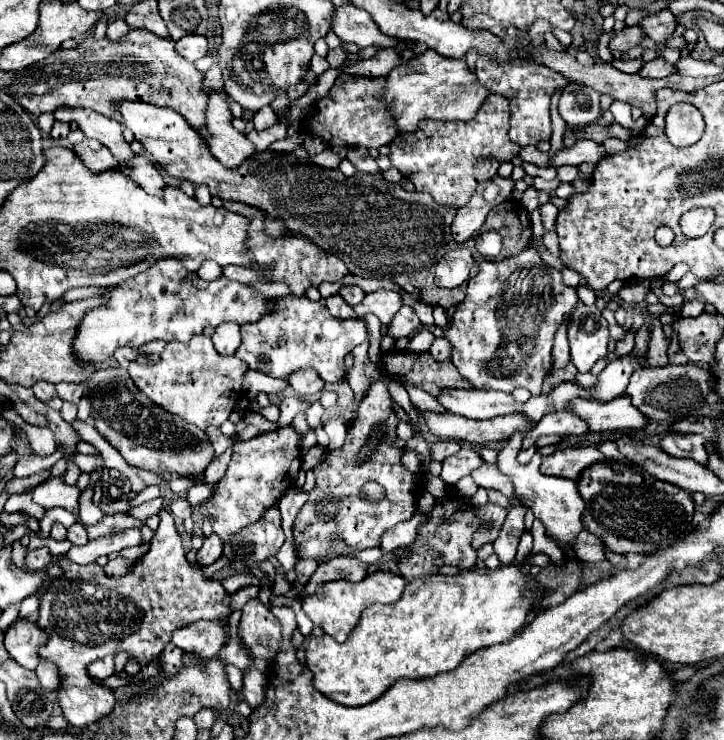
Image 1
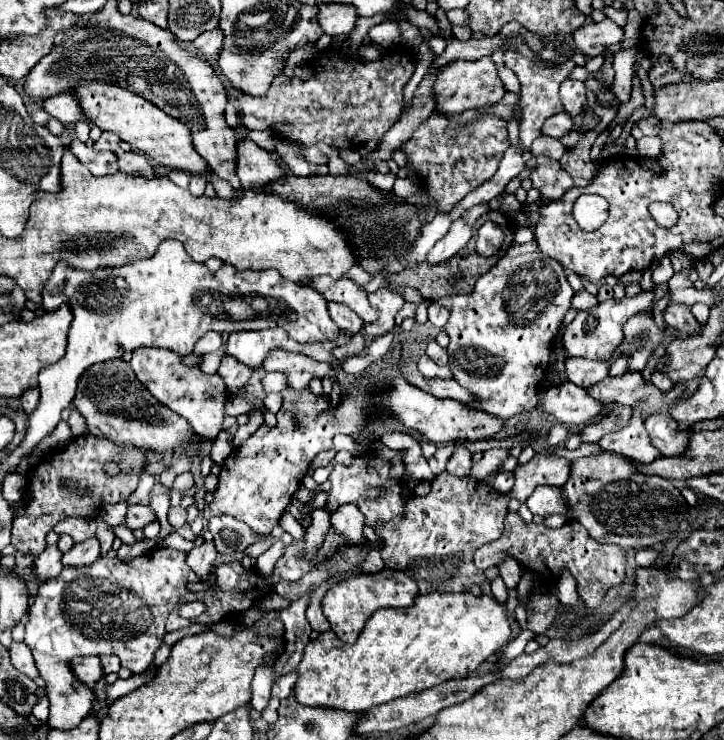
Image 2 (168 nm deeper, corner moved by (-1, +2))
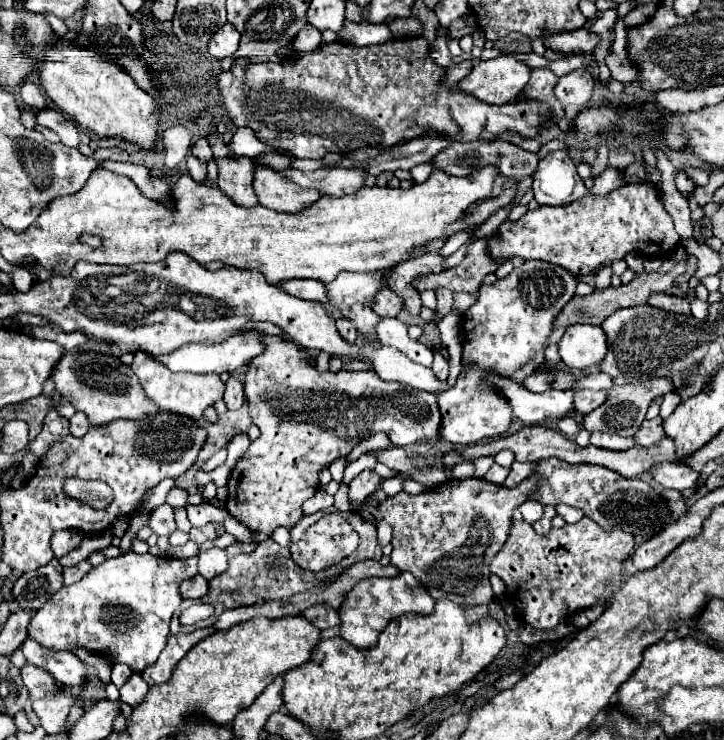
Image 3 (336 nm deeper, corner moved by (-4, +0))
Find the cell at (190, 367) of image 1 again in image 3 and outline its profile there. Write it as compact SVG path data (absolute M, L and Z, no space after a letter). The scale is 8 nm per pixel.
M138 351L134 355L134 363L132 363L132 371L136 373L144 395L148 399L152 399L160 409L164 411L172 411L178 415L186 415L190 419L200 419L204 409L214 405L218 399L222 399L224 395L224 383L218 375L196 375L196 373L172 373L168 371L168 367L164 367L160 361L152 359L152 355L146 355L142 351Z

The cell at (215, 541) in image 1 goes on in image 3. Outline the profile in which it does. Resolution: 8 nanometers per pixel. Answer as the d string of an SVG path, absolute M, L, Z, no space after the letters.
M212 547L208 551L202 551L200 553L200 575L204 579L212 579L216 575L222 575L226 569L228 569L228 557L226 557L226 549L220 549L220 547Z

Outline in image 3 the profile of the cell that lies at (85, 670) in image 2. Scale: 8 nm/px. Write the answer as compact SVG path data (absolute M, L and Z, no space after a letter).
M26 639L22 651L28 663L46 669L62 685L82 687L86 683L86 667L74 653L40 647L40 643L36 643L34 639Z

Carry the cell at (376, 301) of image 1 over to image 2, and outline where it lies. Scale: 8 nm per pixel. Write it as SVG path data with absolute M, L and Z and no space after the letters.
M381 287L373 293L369 293L369 301L371 301L373 309L377 309L379 319L373 323L365 323L363 331L369 339L375 339L375 337L385 335L385 333L395 329L395 315L403 307L405 301L395 291L391 291L389 287Z

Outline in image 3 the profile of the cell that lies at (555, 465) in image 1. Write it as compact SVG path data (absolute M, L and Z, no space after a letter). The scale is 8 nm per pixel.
M528 477L514 489L500 487L484 479L464 479L464 481L450 479L418 495L400 491L398 495L388 497L388 501L380 503L378 509L382 519L390 523L394 529L394 539L392 539L394 551L390 555L390 563L400 571L410 571L436 601L448 599L452 603L460 603L462 607L488 605L494 597L490 587L490 561L494 559L496 551L504 547L508 539L514 509L520 507L536 487L538 487L538 477Z

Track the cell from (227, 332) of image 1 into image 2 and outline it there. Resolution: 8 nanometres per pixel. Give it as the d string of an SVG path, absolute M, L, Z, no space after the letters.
M223 353L221 365L219 365L219 371L217 373L225 379L229 393L233 393L239 387L247 385L247 381L253 375L253 369L249 369L247 365L241 365L241 361L237 361L235 357L229 357L227 353Z

